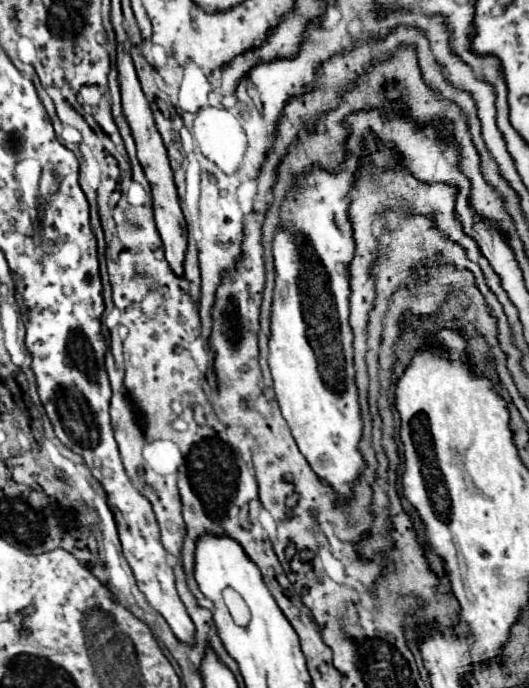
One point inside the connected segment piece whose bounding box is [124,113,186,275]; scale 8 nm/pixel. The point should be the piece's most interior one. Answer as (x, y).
(151, 152)

